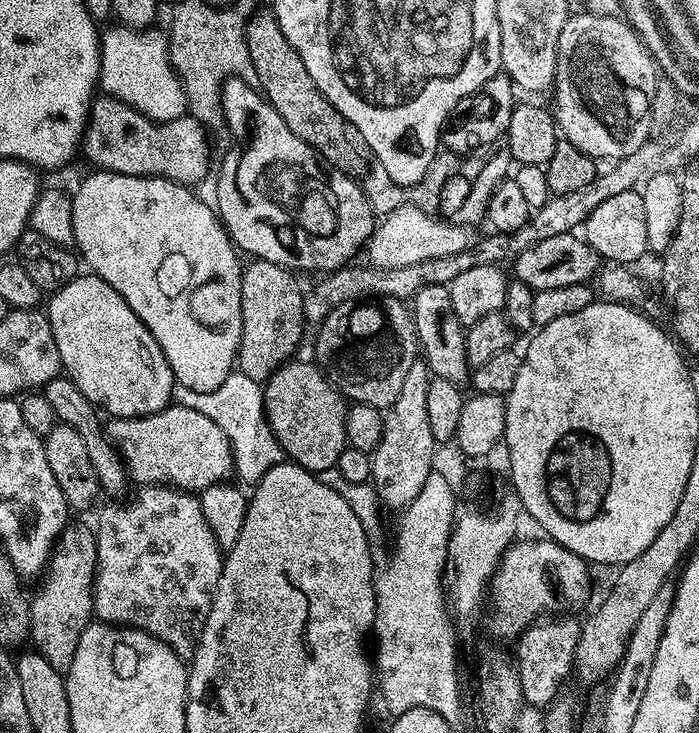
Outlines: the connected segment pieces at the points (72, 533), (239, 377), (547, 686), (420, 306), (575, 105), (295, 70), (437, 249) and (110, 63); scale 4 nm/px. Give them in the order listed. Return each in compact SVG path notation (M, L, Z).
M76 522L69 523L68 527L60 534L59 540L56 542L55 548L52 550L52 556L48 559L48 566L44 569L42 575L39 577L40 589L37 590L36 596L31 597L30 603L32 605L32 635L30 637L31 643L34 645L35 651L42 654L42 658L46 658L46 662L50 662L50 666L54 666L54 670L62 673L68 673L70 670L70 662L74 662L74 650L78 650L78 638L82 638L82 630L86 630L88 624L93 623L94 613L92 611L92 583L96 581L96 533L91 527L88 528L84 524L76 524Z
M234 370L218 386L218 390L199 392L186 386L176 384L174 388L175 403L186 406L190 410L198 410L198 414L206 414L210 422L215 422L221 428L222 434L232 447L232 463L235 475L244 480L259 482L275 464L285 459L285 452L280 448L278 438L273 434L264 412L264 390L261 381L246 378L239 370Z
M556 614L551 618L541 618L521 632L515 641L514 663L525 705L533 704L539 710L547 709L561 693L559 690L564 679L573 675L581 626L581 621L574 617L572 614Z
M446 284L424 285L410 300L416 318L416 338L422 349L422 359L433 377L463 385L470 376L466 354L466 328L454 314L454 302L450 302L450 290Z
M569 15L558 38L554 85L559 135L601 161L626 158L650 138L651 102L657 81L656 63L626 19L619 15Z
M270 10L253 13L245 27L245 42L249 50L251 71L256 74L255 83L270 106L282 114L282 122L286 122L286 126L290 126L290 130L294 130L302 142L309 144L325 164L353 178L363 177L366 172L365 153L354 139L348 121L342 118L342 114L338 114L326 94L318 90L314 78L310 78L310 70L306 70L302 58L298 58L298 50L286 42L286 34L282 34L274 13Z
M399 206L393 210L373 227L372 237L366 245L367 263L374 268L410 267L428 259L457 255L460 251L471 248L474 243L471 227L454 224L451 220L436 216L431 216L420 208L406 206Z
M115 26L107 31L104 30L100 38L100 78L98 81L99 87L103 89L107 95L113 96L116 100L121 100L126 106L130 106L134 110L138 110L147 120L173 120L179 116L185 115L188 112L187 96L184 93L183 82L180 81L179 74L172 68L171 60L168 57L168 36L162 31L159 32L159 27L151 28L125 28L123 26Z

